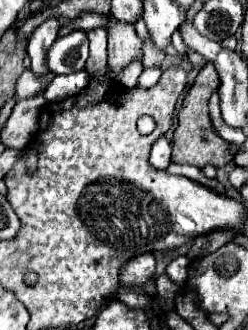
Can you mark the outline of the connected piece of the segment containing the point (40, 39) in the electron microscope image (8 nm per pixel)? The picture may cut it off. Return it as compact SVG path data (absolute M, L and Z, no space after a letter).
M47 18L41 26L35 28L35 32L31 34L29 38L29 46L27 46L27 54L31 56L33 60L33 66L31 70L37 74L37 76L43 76L47 74L45 70L45 54L49 50L49 46L55 42L55 38L59 36L59 20L57 18Z

